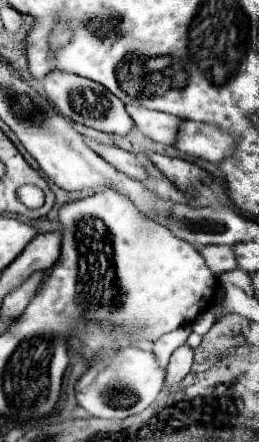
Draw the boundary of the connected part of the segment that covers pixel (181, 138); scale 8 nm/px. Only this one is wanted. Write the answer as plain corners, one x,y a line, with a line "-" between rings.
183,120
179,124
173,148
207,162
221,162
221,158
233,150
233,138
229,138
223,130
217,130
217,126

